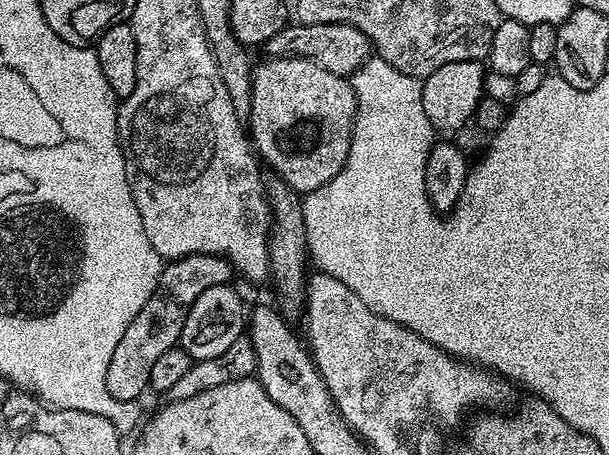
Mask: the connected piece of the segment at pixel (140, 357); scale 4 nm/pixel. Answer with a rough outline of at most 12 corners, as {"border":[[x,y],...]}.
{"border":[[166,264],[154,295],[113,349],[105,383],[136,402],[178,344],[192,296]]}

